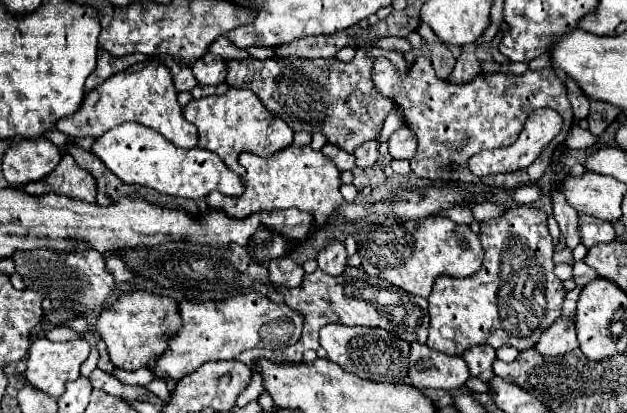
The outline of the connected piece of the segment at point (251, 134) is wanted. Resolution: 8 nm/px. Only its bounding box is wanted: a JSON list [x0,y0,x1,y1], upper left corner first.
[185,88,293,176]

